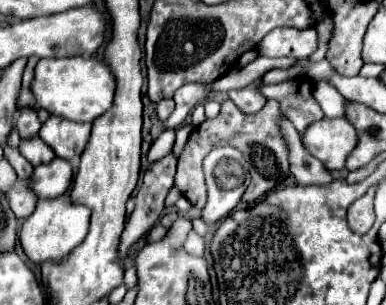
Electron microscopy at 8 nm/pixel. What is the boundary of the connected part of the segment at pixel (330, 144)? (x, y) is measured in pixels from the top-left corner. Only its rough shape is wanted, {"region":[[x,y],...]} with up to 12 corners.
{"region":[[322,119],[302,141],[340,171],[358,143],[348,119]]}

